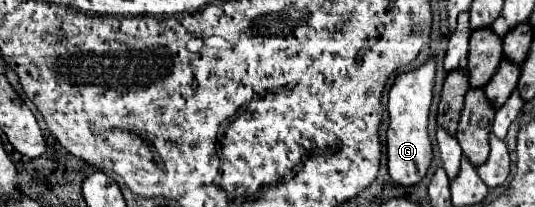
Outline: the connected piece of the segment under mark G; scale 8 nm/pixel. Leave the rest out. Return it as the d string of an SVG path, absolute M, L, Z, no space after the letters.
M435 58L417 70L399 74L389 90L389 128L387 128L387 166L389 176L399 186L413 186L423 180L431 164L433 152L427 134L427 116L433 100L433 82L435 82Z

